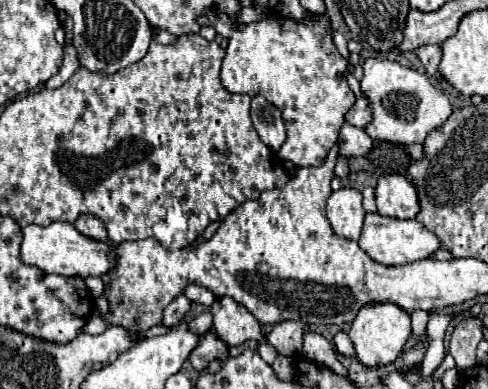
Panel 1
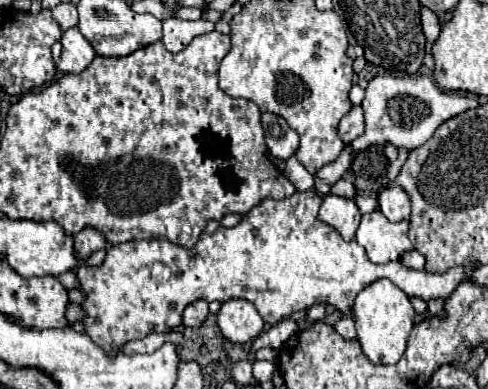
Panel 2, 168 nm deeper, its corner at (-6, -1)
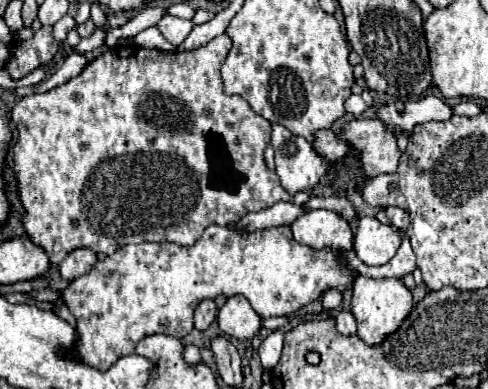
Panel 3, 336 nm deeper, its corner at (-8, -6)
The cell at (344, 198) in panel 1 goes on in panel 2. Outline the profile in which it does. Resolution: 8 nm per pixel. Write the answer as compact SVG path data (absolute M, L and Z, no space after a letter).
M326 195L324 203L320 207L318 217L334 227L344 241L352 241L356 235L356 229L360 225L360 211L354 203L354 199L338 197L338 195Z

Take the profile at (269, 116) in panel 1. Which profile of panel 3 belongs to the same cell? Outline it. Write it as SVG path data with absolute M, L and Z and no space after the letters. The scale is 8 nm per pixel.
M280 124L272 126L272 146L274 146L274 154L276 154L276 160L274 160L276 162L276 174L282 182L282 186L290 194L314 188L318 184L318 180L328 170L328 162L320 154L316 154L316 150L312 148L312 144L306 138L300 138L300 136L292 134L290 130L286 130Z

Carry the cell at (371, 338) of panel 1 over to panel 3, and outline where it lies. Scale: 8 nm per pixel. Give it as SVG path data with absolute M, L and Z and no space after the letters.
M358 276L354 280L352 314L356 316L356 322L358 322L358 336L366 344L378 344L384 340L384 336L388 336L388 332L396 332L396 328L400 326L400 320L404 320L404 316L408 316L412 308L414 308L412 292L404 286L400 278L374 280L374 278Z

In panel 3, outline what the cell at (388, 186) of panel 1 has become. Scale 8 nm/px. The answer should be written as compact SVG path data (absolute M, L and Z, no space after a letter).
M390 206L390 208L386 210L386 216L390 218L390 222L392 222L400 232L406 232L406 230L408 230L408 226L410 226L410 216L408 216L406 210L396 208L396 206Z

